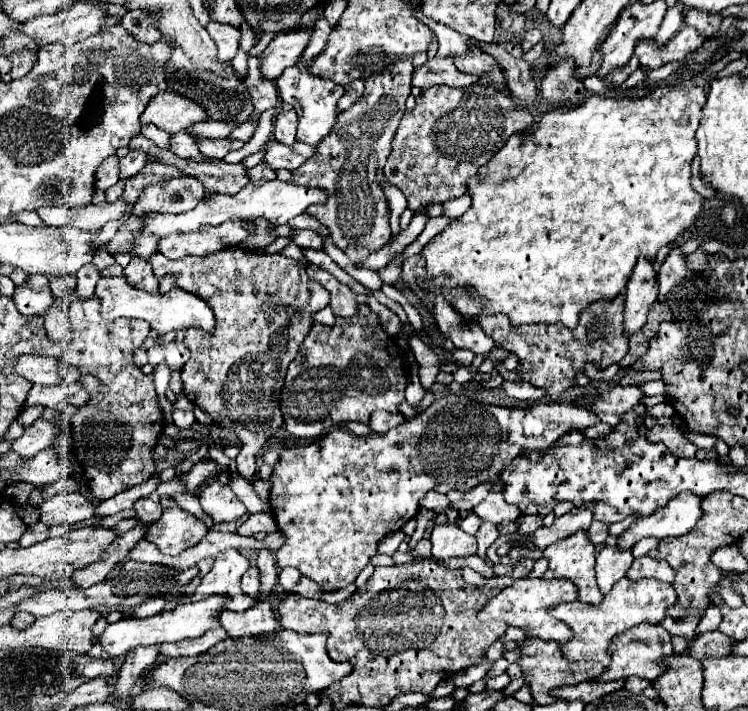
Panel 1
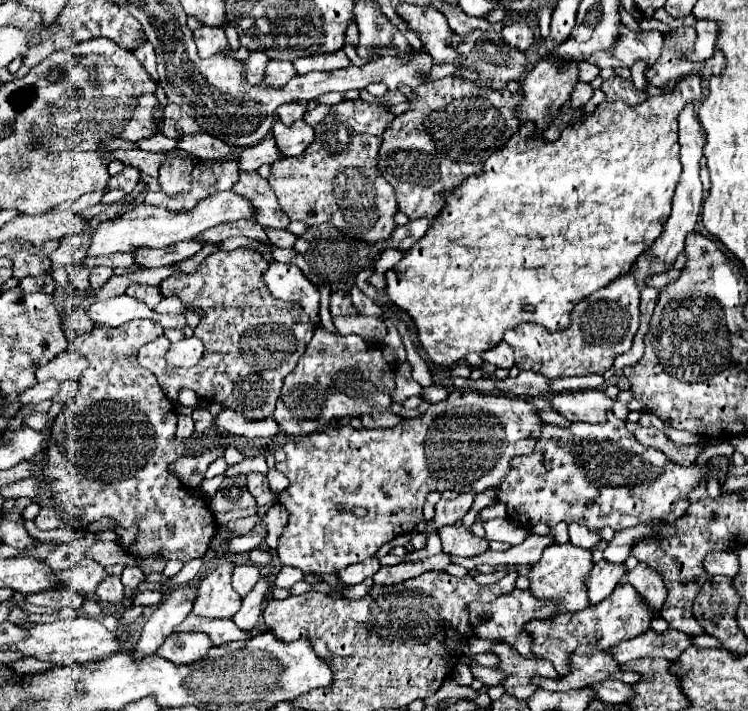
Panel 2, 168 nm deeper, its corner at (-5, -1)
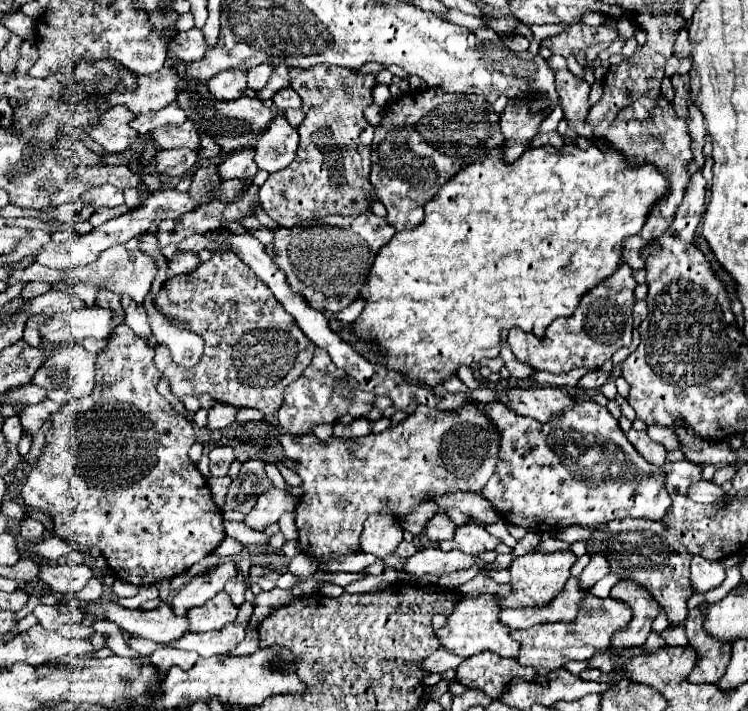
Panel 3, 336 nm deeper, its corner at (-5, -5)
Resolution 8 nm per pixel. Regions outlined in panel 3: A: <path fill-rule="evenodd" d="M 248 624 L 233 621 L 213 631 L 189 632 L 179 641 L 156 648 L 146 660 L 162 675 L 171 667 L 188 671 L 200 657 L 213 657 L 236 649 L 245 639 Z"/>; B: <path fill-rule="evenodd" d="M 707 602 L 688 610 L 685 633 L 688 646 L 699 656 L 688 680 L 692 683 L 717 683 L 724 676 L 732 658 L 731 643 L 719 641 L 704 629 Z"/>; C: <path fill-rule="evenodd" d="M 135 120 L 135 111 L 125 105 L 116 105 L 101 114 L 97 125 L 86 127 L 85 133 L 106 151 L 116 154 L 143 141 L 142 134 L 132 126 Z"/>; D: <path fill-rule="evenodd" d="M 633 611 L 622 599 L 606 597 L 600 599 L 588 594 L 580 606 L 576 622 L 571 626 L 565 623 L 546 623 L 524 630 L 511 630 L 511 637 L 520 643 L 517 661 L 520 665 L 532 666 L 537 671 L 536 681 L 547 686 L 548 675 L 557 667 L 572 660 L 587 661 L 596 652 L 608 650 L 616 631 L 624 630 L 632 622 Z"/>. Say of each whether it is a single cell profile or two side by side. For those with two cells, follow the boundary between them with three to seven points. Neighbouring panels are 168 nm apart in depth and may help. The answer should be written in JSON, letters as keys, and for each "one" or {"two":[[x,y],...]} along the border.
{"A":{"two":[[168,644],[187,650],[194,650],[200,656]]},"B":"one","C":"one","D":"one"}

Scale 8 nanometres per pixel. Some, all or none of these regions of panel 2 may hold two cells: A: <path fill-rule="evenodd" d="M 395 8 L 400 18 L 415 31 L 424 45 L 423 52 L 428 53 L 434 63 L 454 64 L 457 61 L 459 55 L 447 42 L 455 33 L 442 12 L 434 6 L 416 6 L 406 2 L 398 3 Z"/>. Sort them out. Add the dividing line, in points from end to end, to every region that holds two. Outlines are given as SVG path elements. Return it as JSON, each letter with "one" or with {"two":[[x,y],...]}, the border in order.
{"A":"one"}

